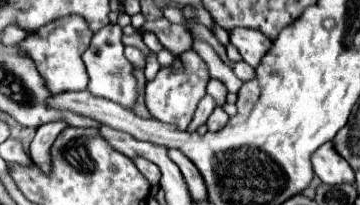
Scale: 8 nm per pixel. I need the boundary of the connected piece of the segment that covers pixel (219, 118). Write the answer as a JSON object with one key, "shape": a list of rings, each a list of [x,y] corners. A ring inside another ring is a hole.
{"shape":[[[216,107],[214,111],[212,111],[212,115],[208,117],[208,121],[206,121],[206,125],[208,125],[208,131],[218,131],[218,129],[222,129],[224,125],[226,125],[226,121],[228,121],[230,117],[224,113],[224,109],[222,107]]]}

